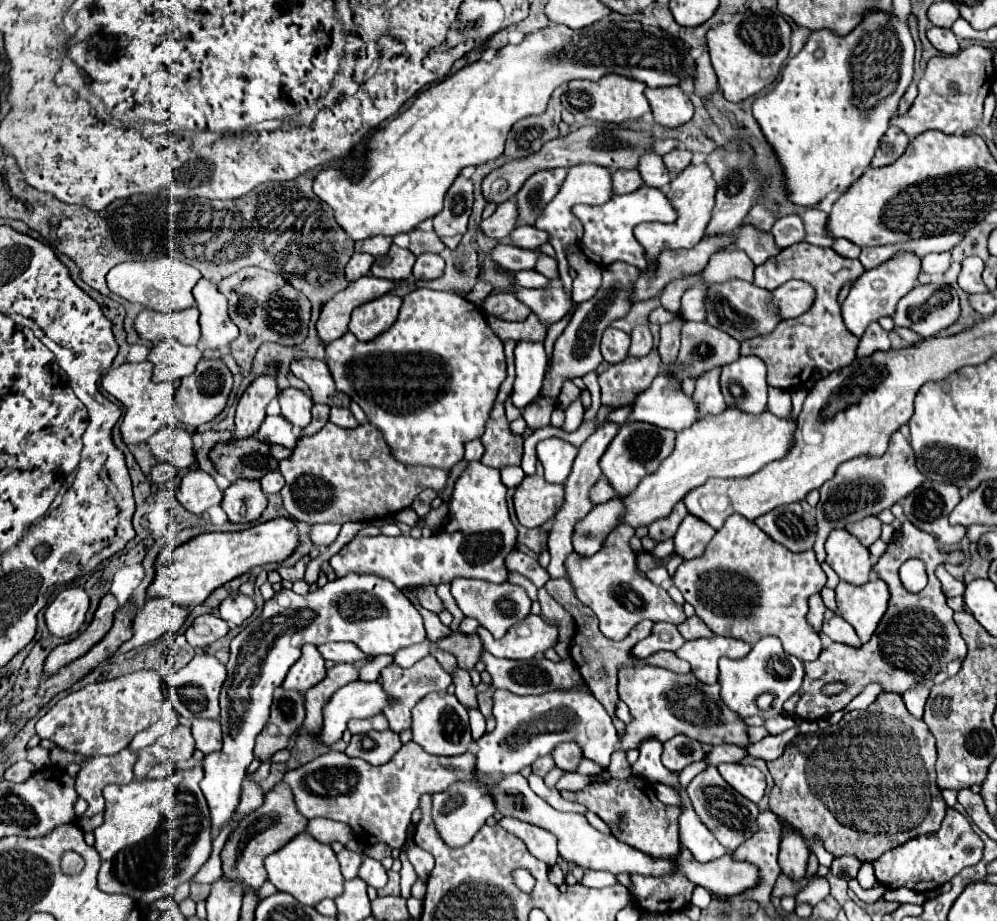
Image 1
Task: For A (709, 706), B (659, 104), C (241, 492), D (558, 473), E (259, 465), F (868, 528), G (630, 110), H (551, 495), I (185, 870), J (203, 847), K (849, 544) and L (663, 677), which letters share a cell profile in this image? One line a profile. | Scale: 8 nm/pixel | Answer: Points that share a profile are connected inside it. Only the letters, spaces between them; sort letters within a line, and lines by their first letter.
A L
B
C
D
E
F
G
H
I J
K

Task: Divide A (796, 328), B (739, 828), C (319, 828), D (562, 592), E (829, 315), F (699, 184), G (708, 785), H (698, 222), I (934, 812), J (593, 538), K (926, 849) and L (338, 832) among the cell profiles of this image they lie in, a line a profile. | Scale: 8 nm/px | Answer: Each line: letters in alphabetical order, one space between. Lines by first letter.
A E
B G
C L
D
F H
I
J
K

